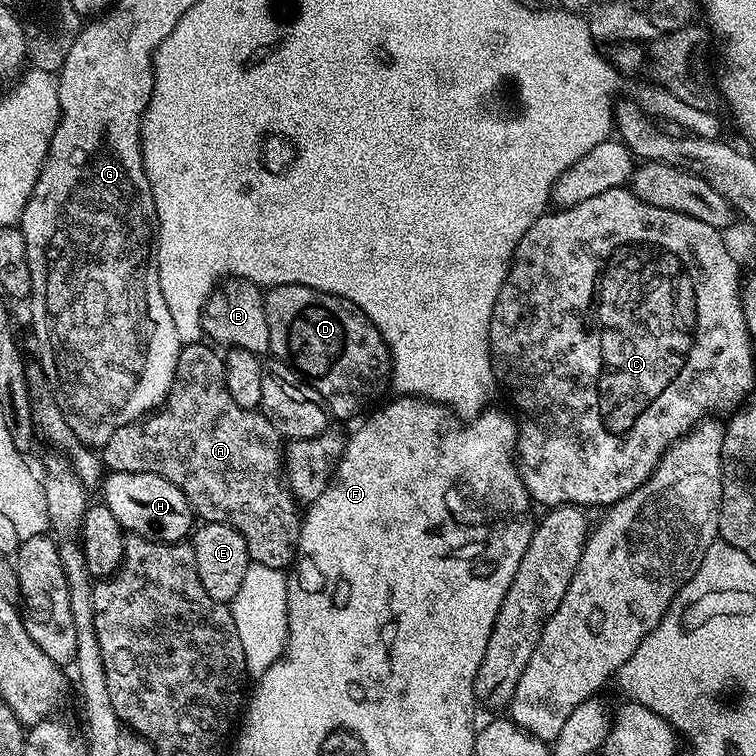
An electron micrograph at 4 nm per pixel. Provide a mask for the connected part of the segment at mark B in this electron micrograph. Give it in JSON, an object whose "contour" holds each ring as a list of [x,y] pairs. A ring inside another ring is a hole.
{"contour":[[[240,276],[221,279],[212,289],[200,311],[200,326],[209,341],[217,345],[228,344],[229,349],[241,348],[257,354],[267,353],[270,349],[270,326],[266,326],[264,292],[261,285],[243,280]]]}

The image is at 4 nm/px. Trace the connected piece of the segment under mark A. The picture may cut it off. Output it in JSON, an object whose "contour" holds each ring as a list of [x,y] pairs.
{"contour":[[[208,342],[185,344],[181,347],[178,366],[176,367],[176,377],[172,383],[172,389],[164,399],[164,403],[155,412],[145,416],[144,419],[135,420],[126,426],[118,426],[118,430],[114,430],[114,434],[110,434],[110,438],[102,445],[102,459],[105,469],[108,472],[153,472],[170,482],[174,482],[174,486],[178,486],[178,490],[182,490],[182,494],[186,494],[188,505],[201,521],[210,524],[228,524],[234,530],[238,530],[238,534],[242,534],[242,538],[246,538],[246,550],[251,563],[281,570],[291,569],[292,562],[296,559],[296,547],[300,537],[302,508],[296,497],[288,491],[285,477],[282,475],[282,437],[276,431],[276,427],[267,420],[263,412],[254,408],[238,406],[238,402],[234,402],[234,398],[230,398],[230,390],[226,386],[224,356],[221,353],[216,353],[215,350],[217,351]]]}

